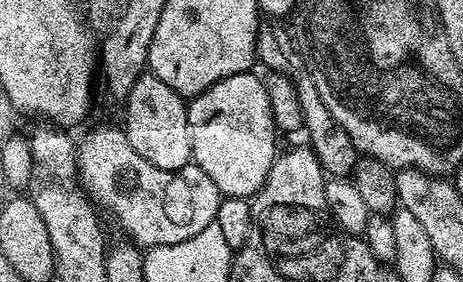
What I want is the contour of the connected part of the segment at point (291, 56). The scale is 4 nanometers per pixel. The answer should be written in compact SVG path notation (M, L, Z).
M261 24L259 31L256 33L256 56L259 64L264 64L266 70L281 73L282 76L288 77L288 80L293 82L304 116L303 132L308 133L307 144L312 146L321 170L332 179L347 178L358 160L354 143L350 140L350 135L346 135L342 123L338 123L338 119L334 119L334 115L330 115L330 107L326 107L326 103L322 103L322 99L318 95L318 87L314 87L312 76L307 71L304 58L300 56L300 50L296 48L293 38L289 36L286 29L286 34L284 34L284 29L280 25L283 24Z

